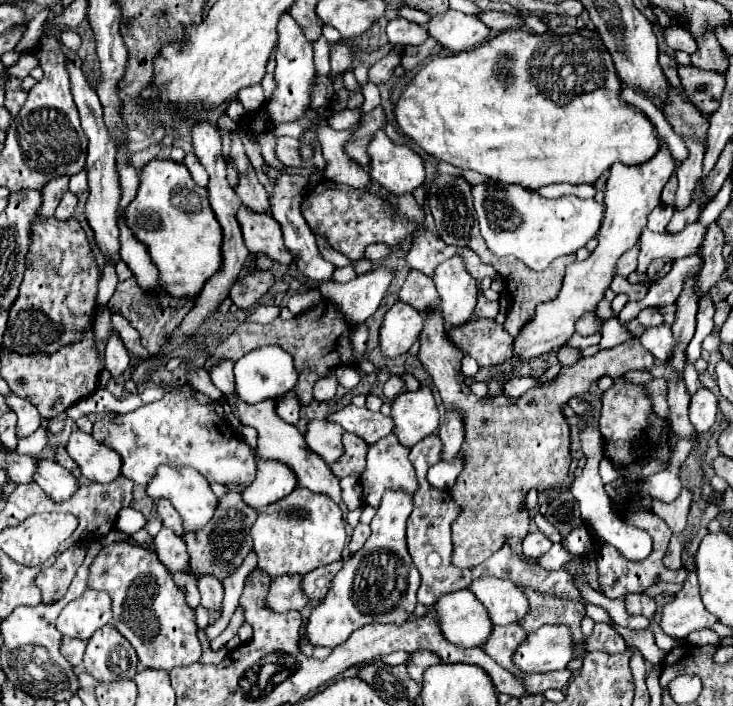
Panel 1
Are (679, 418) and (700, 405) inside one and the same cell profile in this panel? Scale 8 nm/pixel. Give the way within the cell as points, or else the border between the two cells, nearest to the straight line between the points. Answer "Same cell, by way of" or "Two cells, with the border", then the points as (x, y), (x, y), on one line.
Two cells, with the border (690, 397), (690, 421), (691, 424), (693, 424), (693, 426), (695, 427), (695, 430), (698, 432), (698, 436)

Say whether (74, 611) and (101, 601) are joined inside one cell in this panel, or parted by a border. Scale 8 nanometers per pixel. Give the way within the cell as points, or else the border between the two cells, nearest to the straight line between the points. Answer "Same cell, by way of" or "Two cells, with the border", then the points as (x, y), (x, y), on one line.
Same cell, by way of (88, 615)

